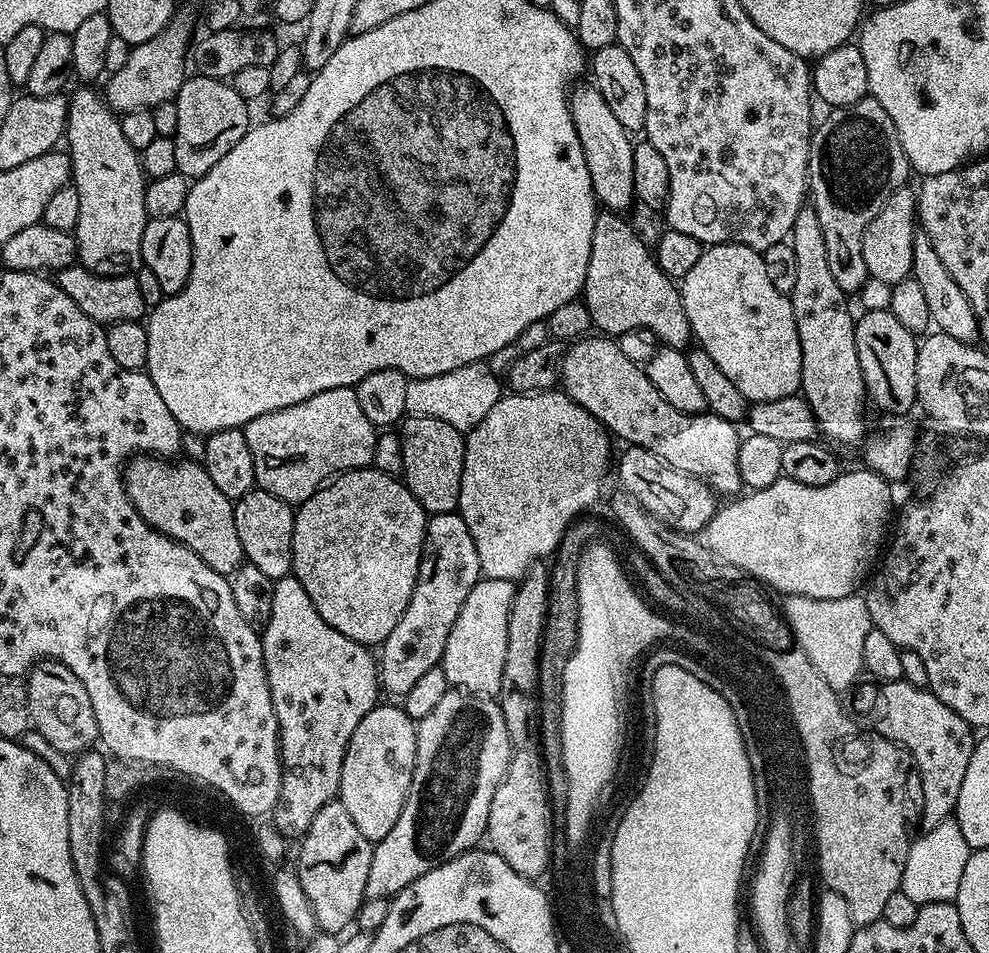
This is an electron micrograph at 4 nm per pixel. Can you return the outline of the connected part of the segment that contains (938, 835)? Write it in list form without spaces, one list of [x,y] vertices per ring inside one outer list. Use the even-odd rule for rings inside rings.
[[[949,818],[934,826],[934,830],[921,831],[919,835],[917,840],[915,837],[909,843],[900,891],[918,905],[955,901],[958,882],[962,882],[962,870],[966,870],[970,851],[966,838],[962,838],[962,830],[955,819]]]

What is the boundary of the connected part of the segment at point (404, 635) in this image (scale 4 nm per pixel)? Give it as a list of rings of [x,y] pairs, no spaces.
[[[459,511],[437,512],[428,517],[428,533],[424,536],[424,553],[410,602],[398,618],[398,626],[390,630],[378,648],[378,675],[385,693],[393,692],[403,698],[422,679],[426,670],[434,670],[444,657],[446,638],[450,638],[450,626],[466,602],[466,594],[482,578],[478,550],[474,550],[474,538],[461,518]]]

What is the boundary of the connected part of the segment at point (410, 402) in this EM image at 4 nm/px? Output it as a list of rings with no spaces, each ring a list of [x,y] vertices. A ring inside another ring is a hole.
[[[491,363],[467,364],[458,370],[446,370],[446,374],[434,374],[430,378],[409,379],[406,386],[406,413],[408,416],[439,418],[465,434],[471,432],[502,395],[502,380],[492,373]]]

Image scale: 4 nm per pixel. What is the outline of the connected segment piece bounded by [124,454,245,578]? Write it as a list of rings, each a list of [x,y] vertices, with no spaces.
[[[140,454],[128,461],[124,485],[130,502],[134,502],[138,514],[142,514],[147,524],[194,550],[194,554],[198,554],[210,570],[228,578],[240,564],[245,563],[242,541],[234,526],[233,501],[224,497],[218,486],[214,486],[203,463],[187,458],[169,462],[152,454]]]

